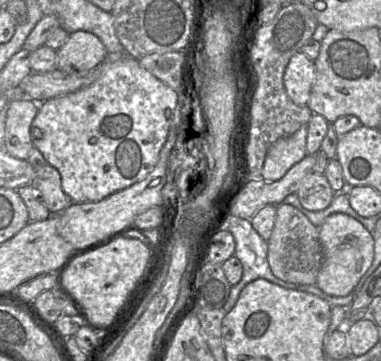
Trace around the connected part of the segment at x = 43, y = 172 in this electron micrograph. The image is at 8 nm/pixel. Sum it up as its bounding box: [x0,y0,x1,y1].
[30,163,73,214]

